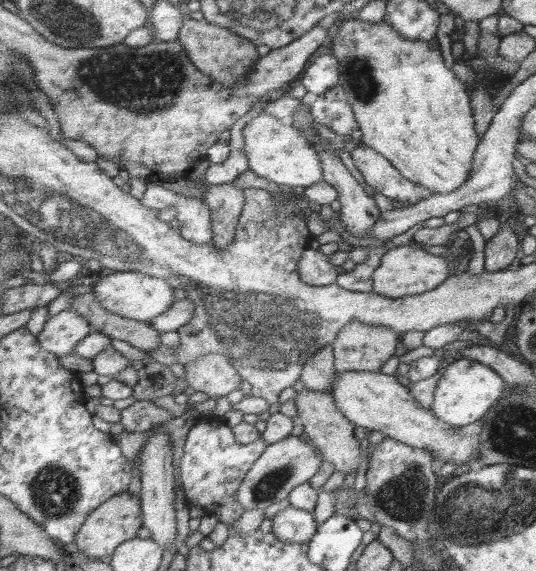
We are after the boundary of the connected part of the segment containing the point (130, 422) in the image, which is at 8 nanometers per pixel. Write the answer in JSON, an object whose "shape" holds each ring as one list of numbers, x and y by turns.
{"shape":[[137,401,122,411,122,426,126,432,145,432,160,427,176,419,164,407,154,405,152,401]]}

